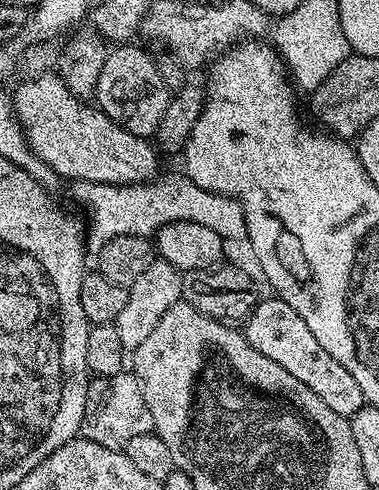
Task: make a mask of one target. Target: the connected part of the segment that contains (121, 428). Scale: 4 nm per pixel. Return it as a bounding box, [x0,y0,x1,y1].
[79,374,153,449]

